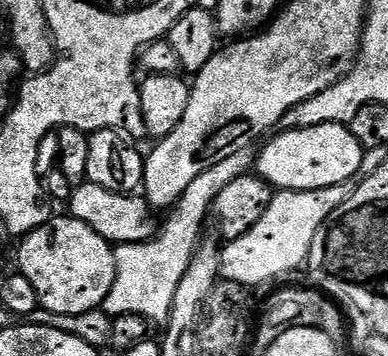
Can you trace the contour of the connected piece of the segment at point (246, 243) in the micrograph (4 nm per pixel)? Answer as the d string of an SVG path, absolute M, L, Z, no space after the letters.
M354 181L333 184L329 188L316 190L280 190L272 197L264 210L261 220L237 240L227 242L221 250L219 276L222 281L236 282L248 288L263 286L282 274L291 274L298 266L306 263L313 236L325 224L325 220L349 196L353 196Z

